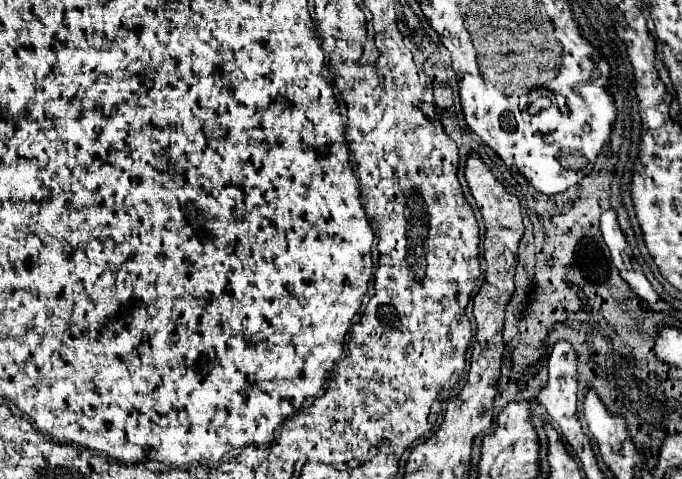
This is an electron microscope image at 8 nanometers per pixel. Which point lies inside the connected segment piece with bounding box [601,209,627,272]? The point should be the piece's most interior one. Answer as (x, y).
(613, 234)

